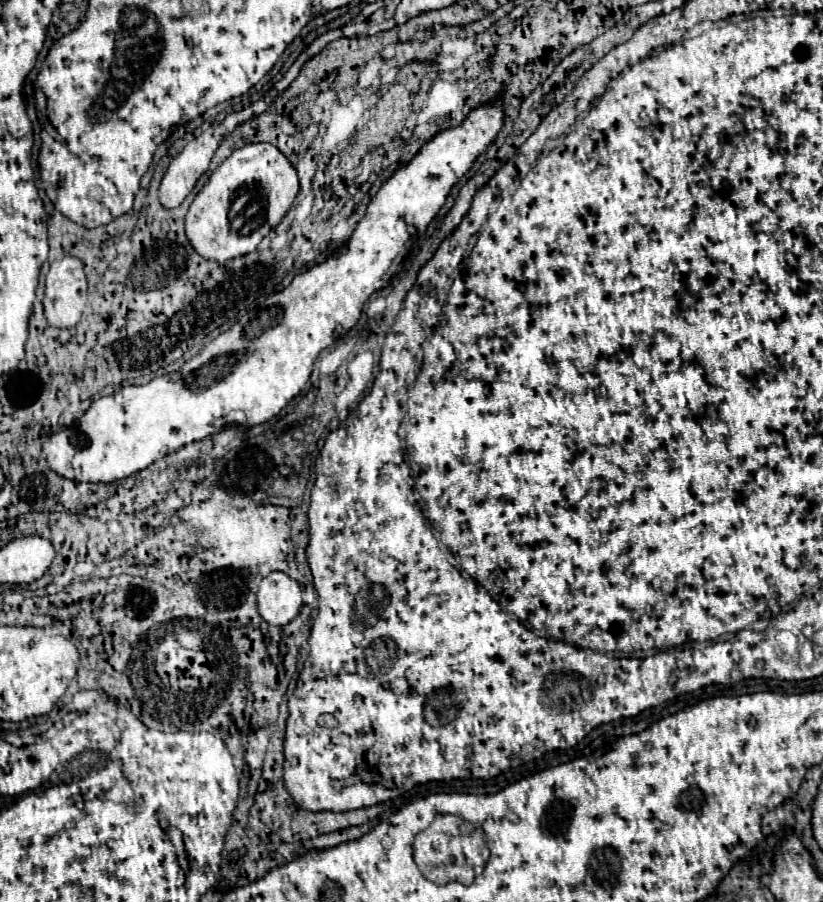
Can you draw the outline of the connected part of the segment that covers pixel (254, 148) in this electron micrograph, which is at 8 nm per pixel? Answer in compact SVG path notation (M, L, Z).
M246 144L236 148L208 178L208 184L196 194L186 214L186 236L192 248L206 260L224 264L256 250L262 238L276 228L298 194L298 176L290 160L272 144Z

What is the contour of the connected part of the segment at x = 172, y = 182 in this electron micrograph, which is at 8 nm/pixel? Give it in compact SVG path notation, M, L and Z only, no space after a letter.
M194 140L170 162L160 182L160 204L164 208L176 208L194 188L196 180L208 170L210 160L194 160Z

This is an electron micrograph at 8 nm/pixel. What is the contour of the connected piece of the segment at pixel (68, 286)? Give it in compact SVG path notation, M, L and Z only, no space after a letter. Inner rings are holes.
M74 256L54 260L46 274L44 318L54 328L74 328L84 312L88 284L82 262Z

